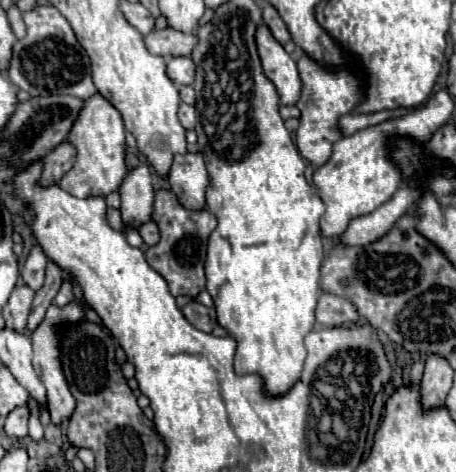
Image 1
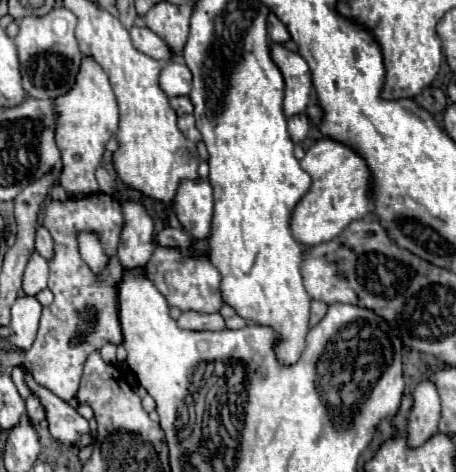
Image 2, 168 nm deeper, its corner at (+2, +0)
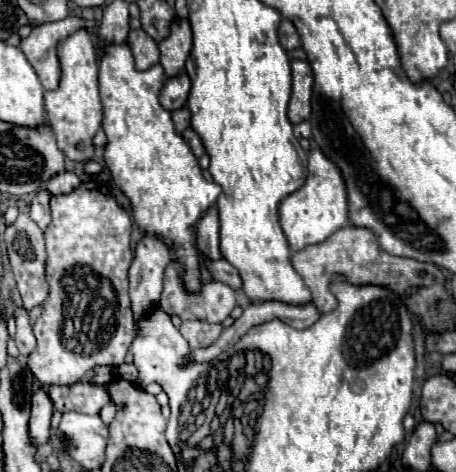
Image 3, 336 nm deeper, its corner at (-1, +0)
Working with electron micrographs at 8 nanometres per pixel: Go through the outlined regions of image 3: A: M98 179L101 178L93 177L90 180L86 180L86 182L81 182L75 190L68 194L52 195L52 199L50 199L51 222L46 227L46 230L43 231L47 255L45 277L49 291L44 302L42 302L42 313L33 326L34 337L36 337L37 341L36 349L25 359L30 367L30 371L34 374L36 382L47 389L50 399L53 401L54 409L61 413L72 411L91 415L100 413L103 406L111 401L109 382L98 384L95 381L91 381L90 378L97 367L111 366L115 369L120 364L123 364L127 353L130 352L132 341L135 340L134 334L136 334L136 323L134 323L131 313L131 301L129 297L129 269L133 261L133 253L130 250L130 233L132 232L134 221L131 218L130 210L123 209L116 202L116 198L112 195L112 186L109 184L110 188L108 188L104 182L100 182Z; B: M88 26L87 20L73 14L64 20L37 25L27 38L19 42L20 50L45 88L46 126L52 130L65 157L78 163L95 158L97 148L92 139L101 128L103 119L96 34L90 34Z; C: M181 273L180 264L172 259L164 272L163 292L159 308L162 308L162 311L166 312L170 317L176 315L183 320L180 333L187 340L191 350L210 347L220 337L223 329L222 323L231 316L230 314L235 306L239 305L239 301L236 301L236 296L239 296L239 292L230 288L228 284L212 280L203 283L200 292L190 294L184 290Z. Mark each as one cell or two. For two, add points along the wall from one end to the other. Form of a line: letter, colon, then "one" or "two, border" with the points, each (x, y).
A: two, border (89, 380), (78, 380), (68, 384), (54, 384), (47, 389)
B: two, border (87, 27), (82, 26), (57, 42), (59, 81), (56, 87), (45, 91)
C: two, border (183, 321), (196, 318), (221, 324)

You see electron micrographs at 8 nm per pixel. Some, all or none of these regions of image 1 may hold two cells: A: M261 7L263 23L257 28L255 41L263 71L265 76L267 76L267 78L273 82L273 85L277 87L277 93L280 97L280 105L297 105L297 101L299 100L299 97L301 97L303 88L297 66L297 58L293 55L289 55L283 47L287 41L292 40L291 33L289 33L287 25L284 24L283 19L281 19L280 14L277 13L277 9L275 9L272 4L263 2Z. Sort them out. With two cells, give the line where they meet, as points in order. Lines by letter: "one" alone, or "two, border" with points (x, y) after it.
A: two, border (264, 22), (272, 37), (282, 45)

